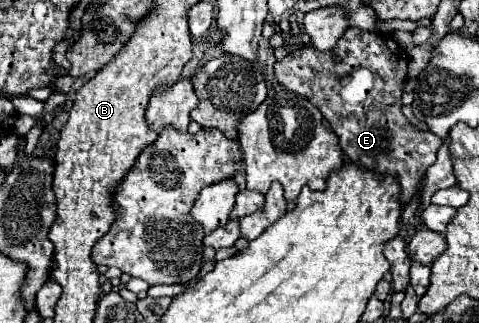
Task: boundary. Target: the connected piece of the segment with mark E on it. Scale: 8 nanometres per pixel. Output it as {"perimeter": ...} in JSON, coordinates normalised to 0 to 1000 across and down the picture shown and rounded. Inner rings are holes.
{"perimeter":[[[729,87],[687,161],[658,155],[653,136],[620,142],[603,173],[574,192],[574,241],[591,272],[637,297],[670,341],[733,502],[783,539],[829,545],[841,632],[858,619],[925,433],[900,409],[875,409],[841,359],[837,291],[850,241],[850,167],[812,105]],[[699,173],[708,192],[695,186]]]}

